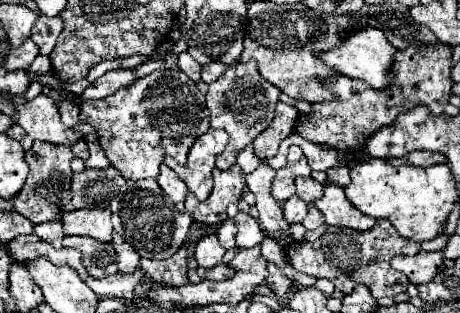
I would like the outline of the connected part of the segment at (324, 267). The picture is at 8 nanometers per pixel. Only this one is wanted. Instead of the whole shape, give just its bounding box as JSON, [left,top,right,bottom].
[287,219,421,297]

